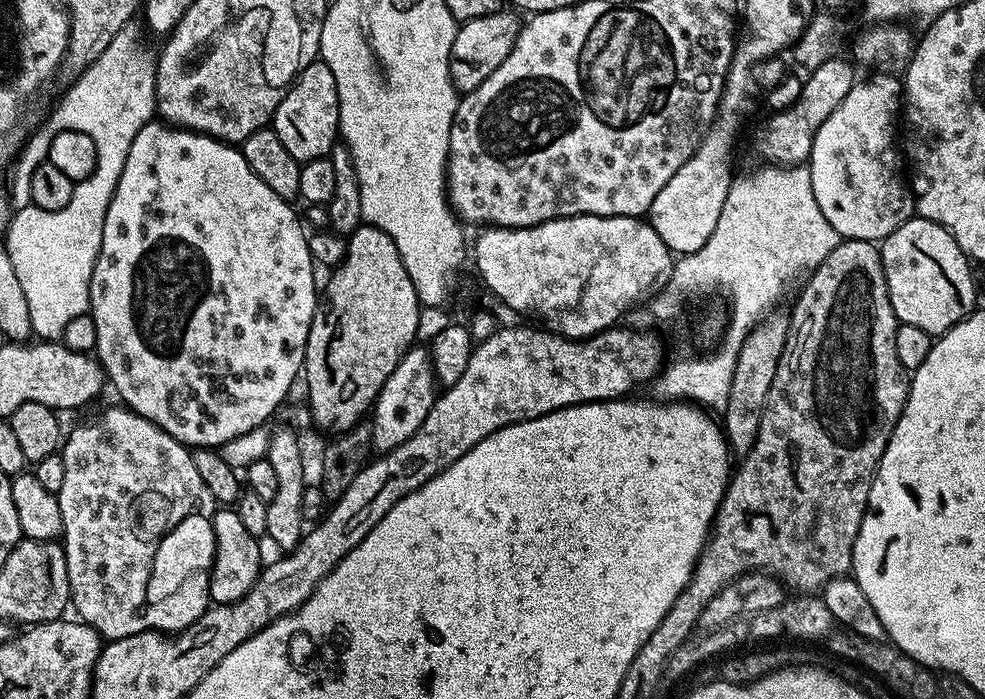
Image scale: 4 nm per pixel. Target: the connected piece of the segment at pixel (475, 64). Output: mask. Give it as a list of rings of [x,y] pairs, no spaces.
[[[504,11],[488,12],[473,20],[463,21],[457,27],[454,46],[450,50],[450,78],[457,93],[467,94],[482,86],[482,82],[486,82],[486,78],[490,78],[490,74],[494,74],[494,70],[498,70],[498,66],[506,62],[506,54],[514,50],[522,20],[515,11]]]

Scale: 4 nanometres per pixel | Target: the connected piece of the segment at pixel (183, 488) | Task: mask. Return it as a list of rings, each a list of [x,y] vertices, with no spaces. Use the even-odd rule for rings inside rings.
[[[127,406],[108,408],[101,416],[93,418],[89,424],[80,424],[72,433],[67,433],[62,444],[62,455],[66,471],[62,478],[62,490],[56,501],[62,514],[62,547],[66,554],[66,570],[70,578],[71,607],[76,608],[75,615],[85,624],[89,624],[105,641],[118,638],[130,638],[130,634],[143,632],[162,632],[175,634],[189,628],[194,621],[200,620],[202,614],[210,607],[208,595],[208,578],[212,574],[212,563],[216,557],[216,539],[212,529],[212,515],[218,511],[216,500],[206,490],[206,482],[198,474],[192,461],[192,452],[180,444],[166,430],[154,426],[146,418],[142,418]]]

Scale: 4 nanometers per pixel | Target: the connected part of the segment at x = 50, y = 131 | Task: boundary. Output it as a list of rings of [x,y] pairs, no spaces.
[[[129,22],[126,26],[122,26],[122,30],[118,30],[118,34],[114,34],[113,40],[110,41],[110,46],[106,46],[106,50],[102,50],[102,54],[98,54],[96,61],[89,68],[79,73],[75,77],[75,80],[76,84],[69,86],[68,93],[60,100],[60,105],[45,120],[43,117],[39,127],[24,141],[23,148],[20,149],[14,160],[15,163],[20,165],[20,172],[24,172],[24,176],[28,176],[28,172],[34,172],[32,168],[37,170],[40,164],[47,161],[50,142],[54,138],[54,134],[58,134],[62,130],[82,130],[82,134],[86,134],[89,138],[94,138],[94,150],[98,150],[98,162],[94,166],[94,174],[90,174],[90,178],[86,178],[85,180],[75,181],[73,197],[70,200],[70,204],[64,210],[47,213],[46,210],[40,210],[33,206],[24,208],[13,215],[6,229],[6,235],[8,235],[8,241],[6,241],[8,257],[10,258],[10,262],[14,262],[14,274],[18,274],[18,283],[22,285],[22,291],[26,293],[26,303],[30,306],[30,326],[32,327],[33,333],[44,342],[59,341],[64,335],[66,326],[70,326],[70,322],[74,318],[78,318],[88,312],[88,303],[90,302],[90,274],[94,270],[94,262],[98,258],[100,247],[102,246],[102,226],[106,222],[106,210],[110,206],[110,198],[114,198],[114,190],[118,186],[118,178],[122,178],[122,166],[126,166],[126,154],[130,154],[130,145],[134,143],[134,138],[138,138],[138,130],[142,130],[142,126],[153,123],[154,117],[157,115],[156,61],[154,59],[154,52],[140,45],[140,32],[135,28],[135,23]]]

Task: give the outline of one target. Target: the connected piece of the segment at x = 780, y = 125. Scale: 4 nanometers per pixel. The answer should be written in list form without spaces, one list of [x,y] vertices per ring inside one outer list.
[[[830,58],[822,62],[822,66],[807,73],[802,94],[798,94],[798,102],[794,102],[794,106],[784,112],[772,112],[769,115],[769,120],[760,132],[760,152],[768,159],[765,161],[776,166],[800,166],[812,155],[812,143],[814,134],[818,134],[818,126],[822,126],[822,122],[826,122],[826,118],[838,110],[842,98],[846,98],[846,94],[850,94],[858,82],[853,61],[848,58],[836,59]]]

